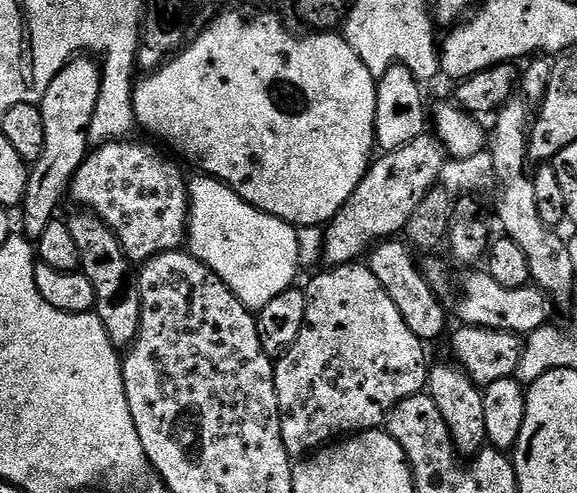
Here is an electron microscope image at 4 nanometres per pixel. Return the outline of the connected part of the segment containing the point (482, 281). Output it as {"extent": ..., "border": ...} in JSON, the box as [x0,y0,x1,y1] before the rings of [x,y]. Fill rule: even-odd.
{"extent":[457,271,555,338],"border":[[[488,271],[473,272],[461,284],[461,301],[457,312],[461,315],[460,323],[471,328],[491,328],[507,330],[522,338],[530,332],[546,327],[550,323],[549,315],[555,311],[547,293],[532,283],[518,288],[499,286],[489,277]]]}

